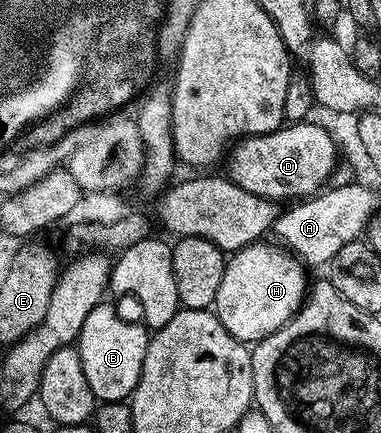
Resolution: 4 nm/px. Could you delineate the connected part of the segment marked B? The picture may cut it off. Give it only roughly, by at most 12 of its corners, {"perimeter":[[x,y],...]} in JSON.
{"perimeter":[[88,312],[76,349],[97,401],[129,399],[147,327]]}

